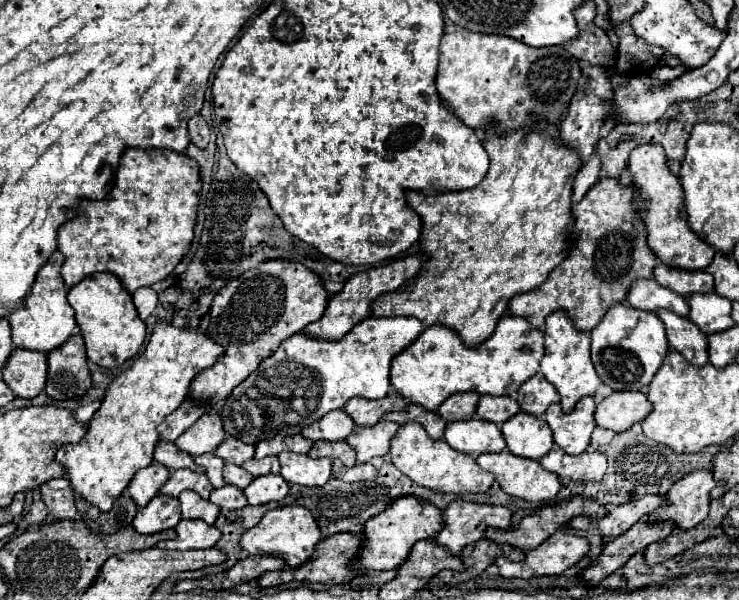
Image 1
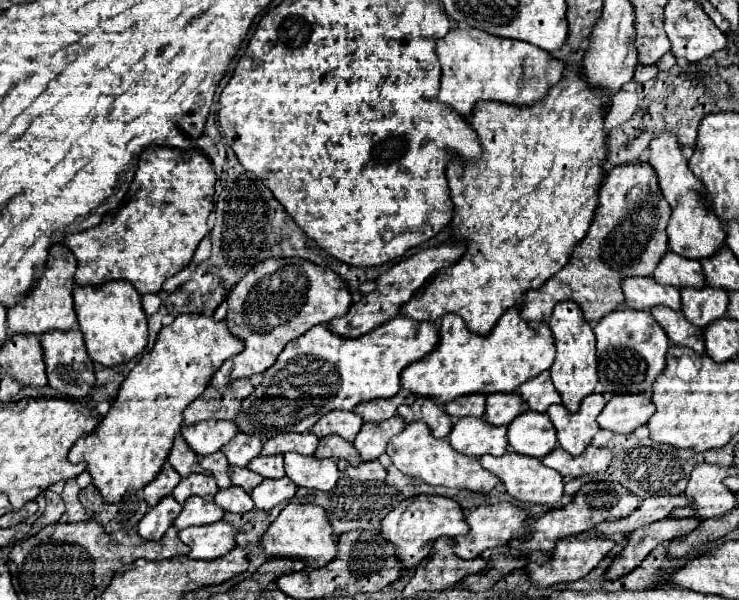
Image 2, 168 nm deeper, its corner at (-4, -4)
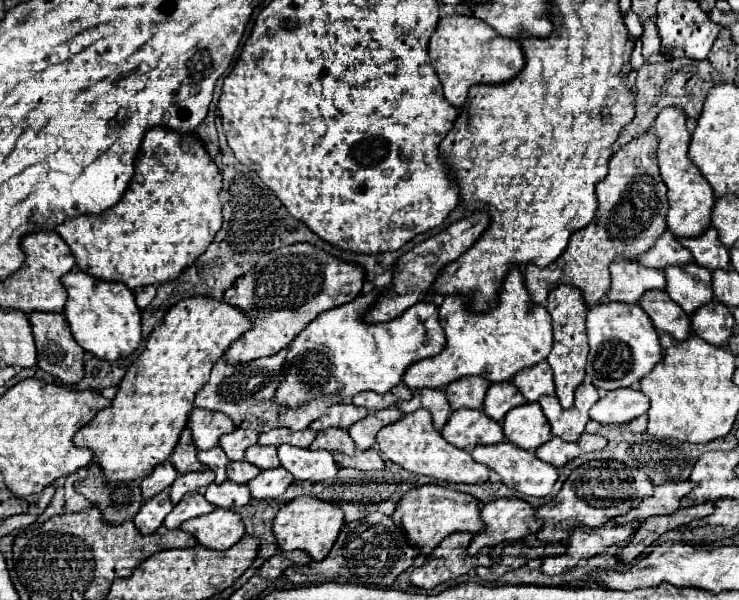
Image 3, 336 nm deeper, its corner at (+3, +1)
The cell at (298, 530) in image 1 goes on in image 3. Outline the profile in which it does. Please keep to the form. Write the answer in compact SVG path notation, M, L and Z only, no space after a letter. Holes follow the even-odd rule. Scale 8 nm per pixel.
M297 496L279 510L273 524L273 532L281 550L285 552L305 550L311 554L313 560L323 560L331 552L343 522L345 522L345 514L337 504L319 500L315 496Z

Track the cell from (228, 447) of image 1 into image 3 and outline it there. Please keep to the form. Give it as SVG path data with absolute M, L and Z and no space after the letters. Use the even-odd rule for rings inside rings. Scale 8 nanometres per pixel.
M235 428L233 432L221 436L219 446L225 450L225 454L231 460L241 460L245 450L253 444L257 444L257 432L255 430L243 430L243 428Z

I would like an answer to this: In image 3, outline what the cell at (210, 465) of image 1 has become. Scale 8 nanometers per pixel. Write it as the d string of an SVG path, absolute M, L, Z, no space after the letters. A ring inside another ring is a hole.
M215 446L215 448L211 448L211 450L203 450L203 452L197 454L197 458L199 458L199 462L203 462L207 468L211 468L211 470L215 472L215 476L217 476L215 482L221 484L221 482L227 478L225 466L227 466L229 458L227 458L227 454L223 452L221 446Z

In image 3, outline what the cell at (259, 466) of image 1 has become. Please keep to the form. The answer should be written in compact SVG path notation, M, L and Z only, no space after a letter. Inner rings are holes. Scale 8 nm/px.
M249 446L249 450L245 452L245 460L255 464L259 470L269 470L269 468L277 468L279 466L279 458L277 458L277 448L273 446Z

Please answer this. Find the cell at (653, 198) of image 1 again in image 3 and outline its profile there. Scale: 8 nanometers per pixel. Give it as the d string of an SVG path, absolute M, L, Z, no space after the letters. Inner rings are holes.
M669 106L659 112L659 116L653 124L653 132L659 136L657 158L659 158L661 178L669 188L667 226L677 238L695 238L701 232L705 232L705 228L711 222L715 194L713 194L713 188L709 186L709 182L705 180L705 176L697 170L697 166L693 166L693 162L687 156L691 134L687 132L685 122L687 122L685 112L677 106Z

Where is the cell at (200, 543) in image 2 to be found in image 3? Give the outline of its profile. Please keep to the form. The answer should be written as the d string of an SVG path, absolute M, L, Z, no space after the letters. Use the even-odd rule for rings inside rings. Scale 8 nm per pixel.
M215 508L207 516L197 516L187 520L181 530L189 532L197 538L197 542L211 550L227 550L241 536L245 536L245 524L241 522L241 516L237 512Z

